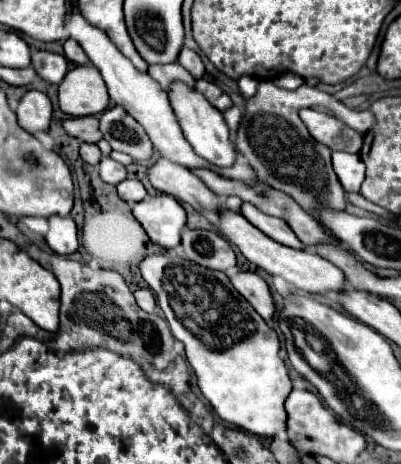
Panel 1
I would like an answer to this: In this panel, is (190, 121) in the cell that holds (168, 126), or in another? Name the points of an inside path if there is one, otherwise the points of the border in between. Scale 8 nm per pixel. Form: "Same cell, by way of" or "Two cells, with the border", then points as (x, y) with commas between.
Two cells, with the border (168, 93), (170, 104), (173, 106), (174, 114), (177, 116), (186, 140), (194, 149), (194, 152), (208, 164)

